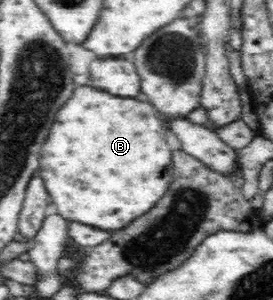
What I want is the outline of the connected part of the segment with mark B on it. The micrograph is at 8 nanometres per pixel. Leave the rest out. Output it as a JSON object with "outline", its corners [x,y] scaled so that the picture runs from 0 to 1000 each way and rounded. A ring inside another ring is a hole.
{"outline":[[[476,187],[352,190],[330,210],[330,250],[337,287],[282,283],[267,323],[209,377],[179,457],[150,497],[143,577],[223,723],[385,770],[421,770],[473,750],[495,723],[538,710],[604,650],[634,603],[634,507],[604,457],[604,400],[575,390],[575,370],[546,343],[473,330],[502,323],[513,303],[513,257]]]}

